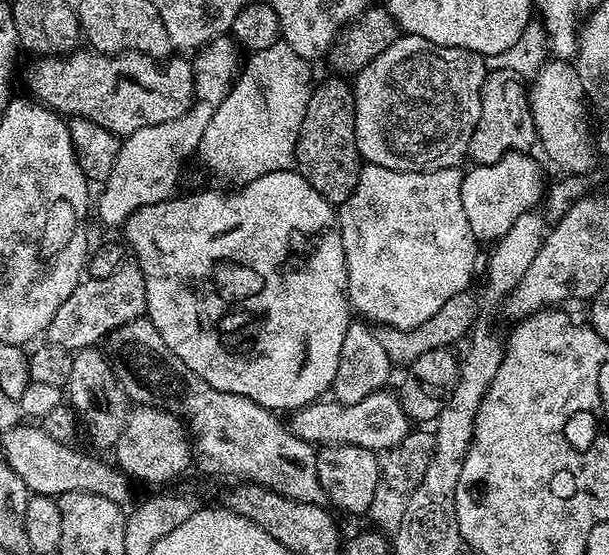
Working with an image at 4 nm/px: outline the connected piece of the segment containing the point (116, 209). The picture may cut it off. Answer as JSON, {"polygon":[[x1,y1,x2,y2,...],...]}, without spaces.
{"polygon":[[145,128,125,138,125,151,117,153,115,166,102,185,99,200,97,204,95,202,95,212,97,208,102,222,109,226,120,227,135,210,158,204,176,193,179,176,186,164,167,143,152,141,148,135,148,129]]}

